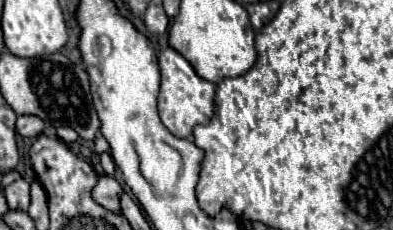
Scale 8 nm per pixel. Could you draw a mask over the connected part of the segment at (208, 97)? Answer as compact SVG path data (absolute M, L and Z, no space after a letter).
M165 48L163 52L159 52L159 68L161 68L161 92L159 92L161 122L177 138L191 138L193 126L207 124L213 116L215 84L199 78L191 64L173 48Z

